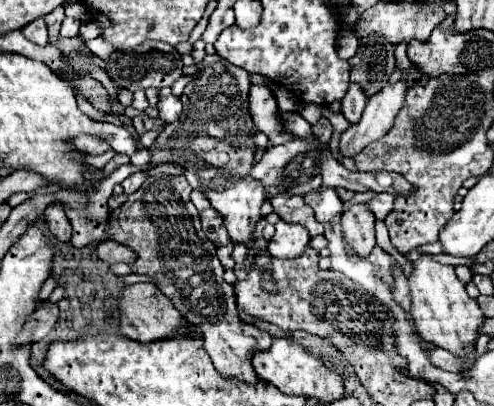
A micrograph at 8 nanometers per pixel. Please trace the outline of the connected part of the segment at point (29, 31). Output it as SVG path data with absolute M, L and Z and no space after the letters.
M38 18L38 20L30 22L28 26L24 26L24 28L22 28L22 34L24 34L30 42L34 42L34 44L38 44L38 46L46 46L46 44L48 44L48 30L46 30L46 22L44 22L42 18Z

